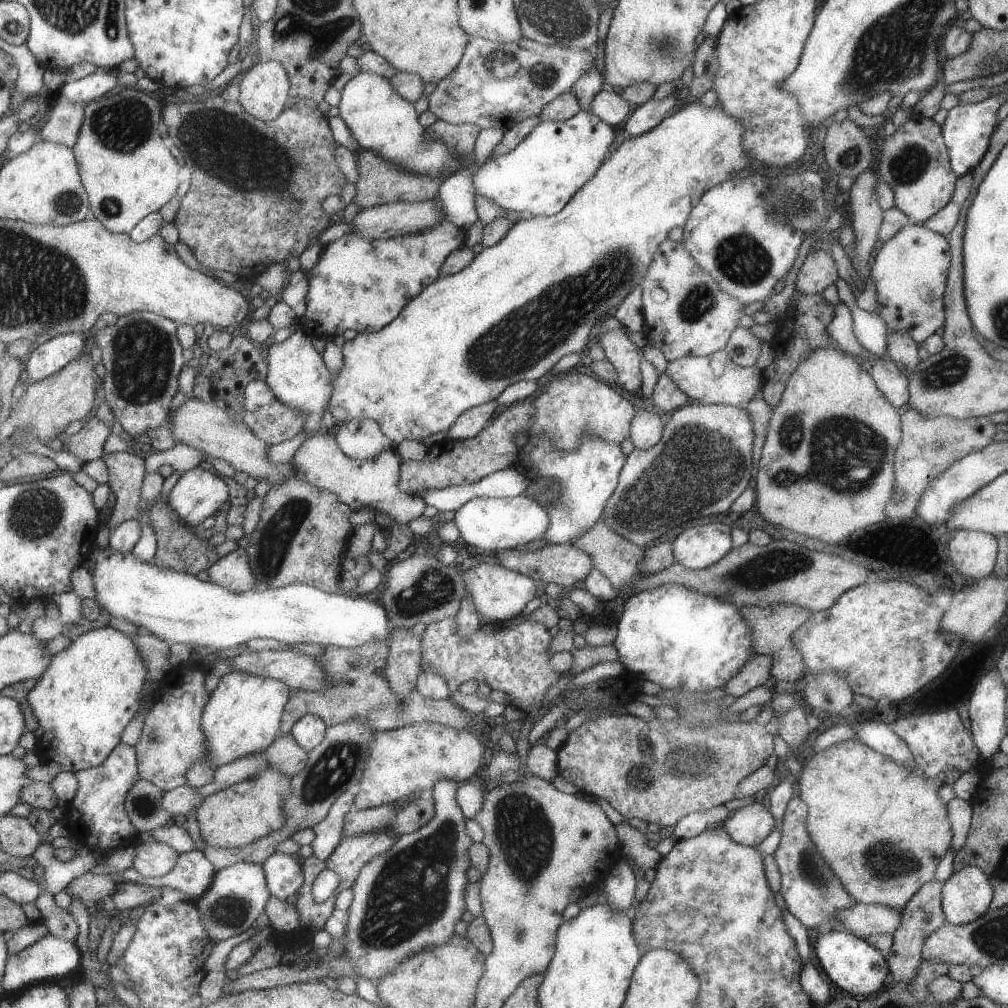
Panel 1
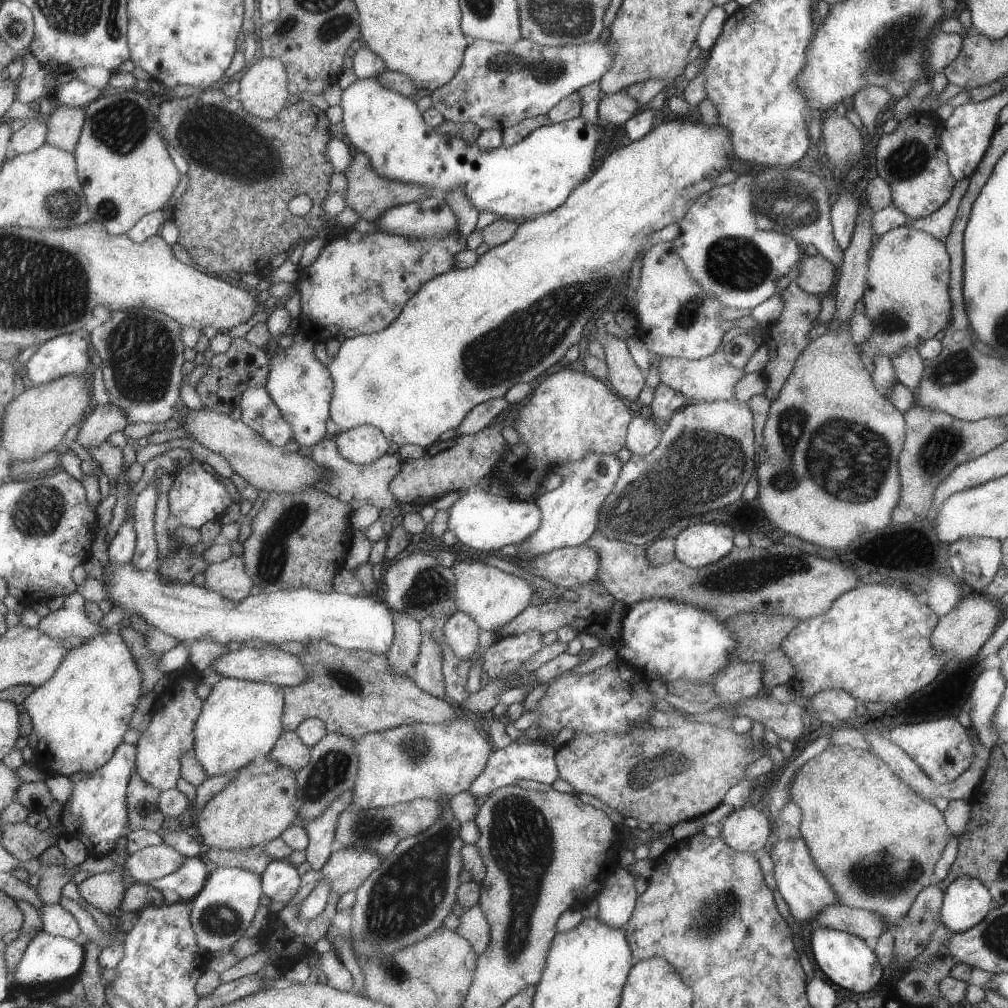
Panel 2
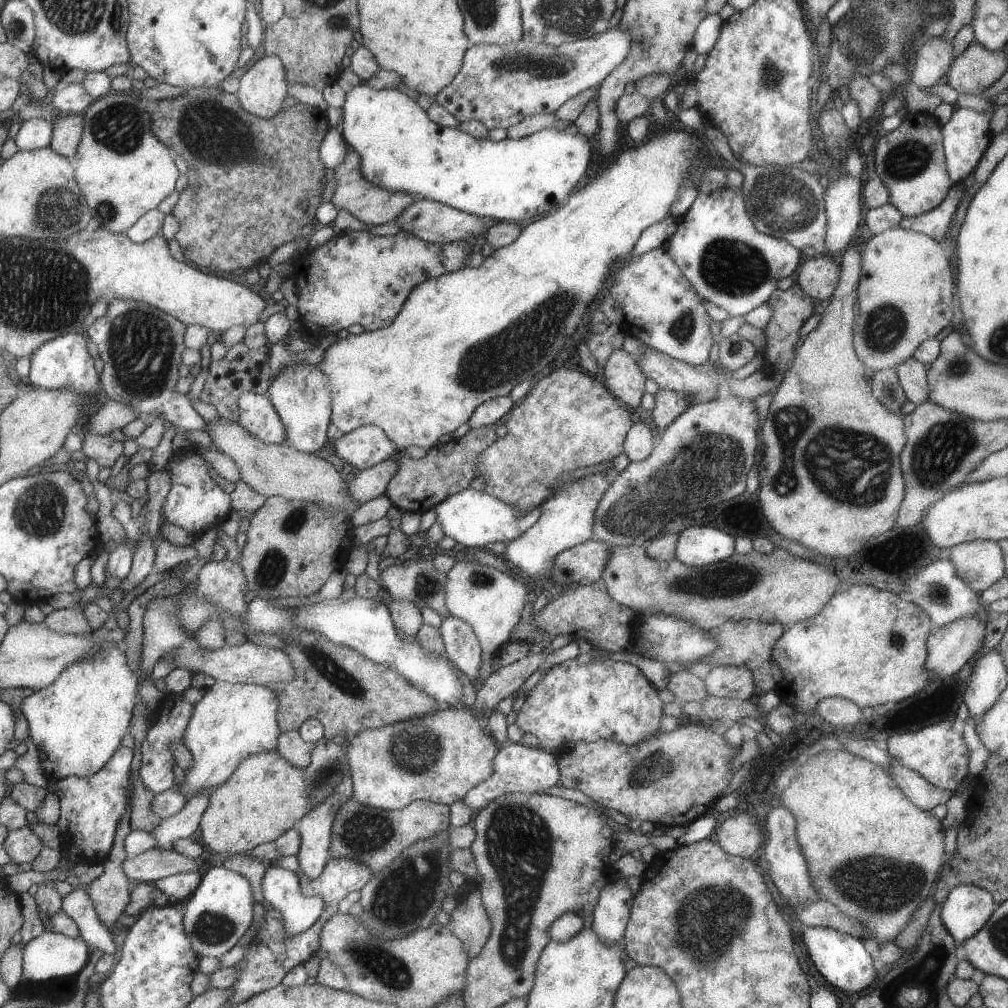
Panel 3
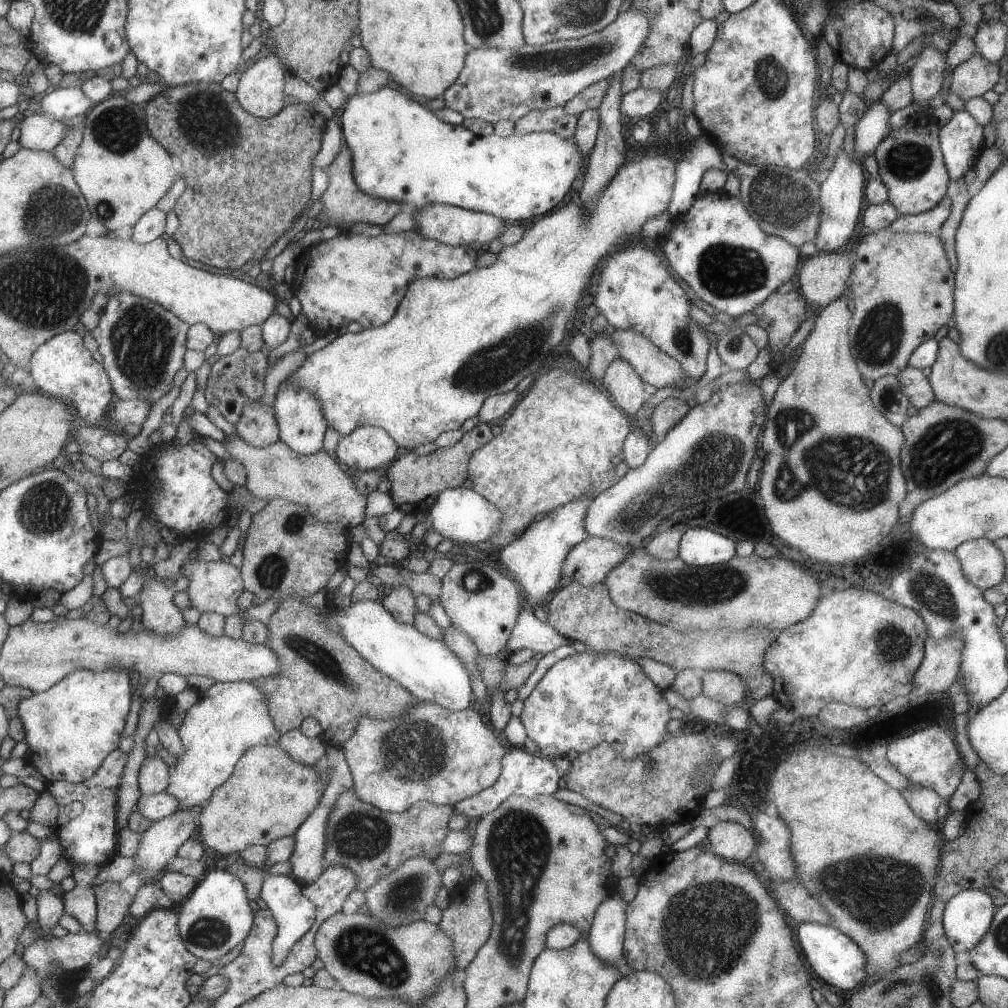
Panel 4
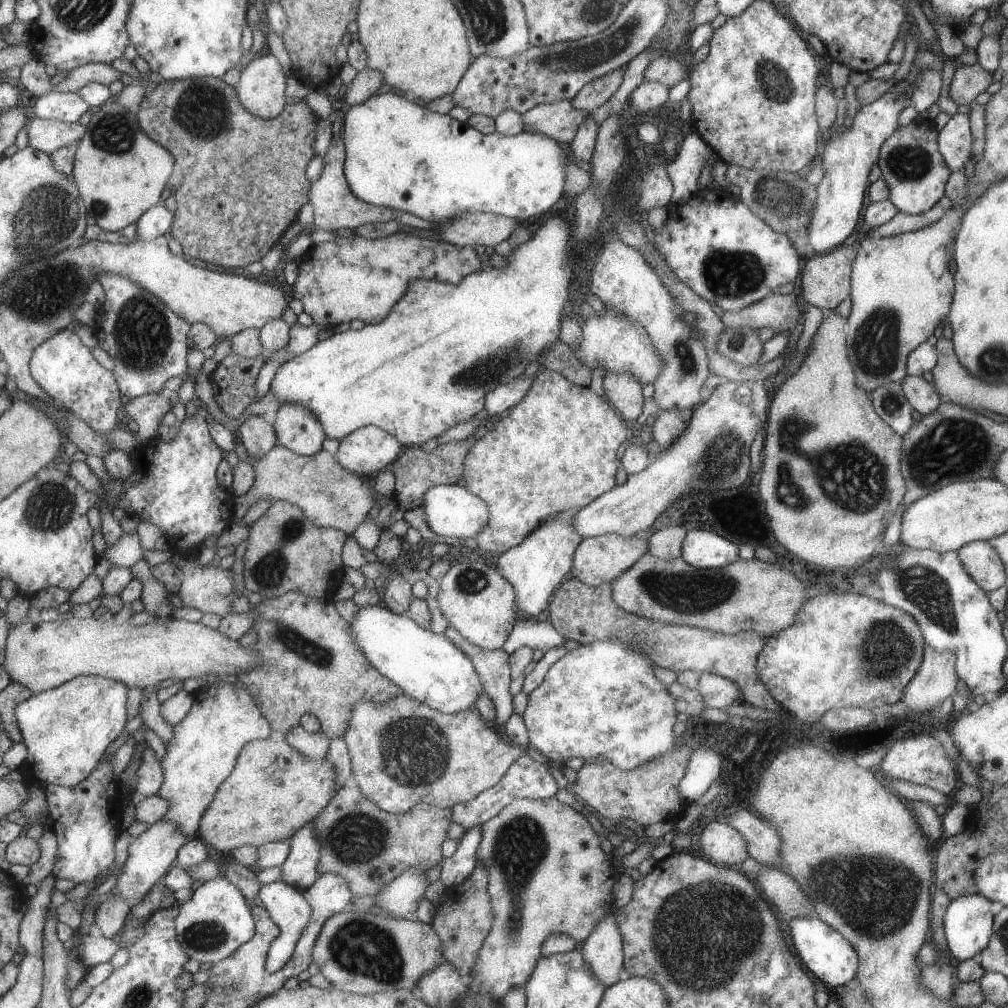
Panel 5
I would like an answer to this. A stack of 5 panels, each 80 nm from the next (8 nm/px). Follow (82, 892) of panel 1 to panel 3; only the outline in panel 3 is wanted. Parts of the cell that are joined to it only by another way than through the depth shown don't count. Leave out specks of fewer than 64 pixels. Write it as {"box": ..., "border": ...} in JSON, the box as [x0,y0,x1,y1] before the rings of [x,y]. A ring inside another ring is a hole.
{"box":[88,806,132,927],"border":[[[130,806],[121,820],[112,852],[103,861],[105,872],[88,886],[97,914],[108,927],[126,912],[127,905],[132,901],[130,878],[124,871],[124,862],[130,857],[126,849],[126,838],[132,831]]]}

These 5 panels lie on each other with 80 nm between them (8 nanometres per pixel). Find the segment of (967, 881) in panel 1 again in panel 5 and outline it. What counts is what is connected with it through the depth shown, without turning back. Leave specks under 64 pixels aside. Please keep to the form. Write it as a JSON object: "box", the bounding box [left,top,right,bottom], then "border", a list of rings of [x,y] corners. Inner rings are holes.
{"box":[943,892,993,961],"border":[[[977,892],[959,895],[950,900],[943,916],[944,935],[950,956],[954,956],[958,961],[976,957],[991,936],[993,915],[992,902]]]}

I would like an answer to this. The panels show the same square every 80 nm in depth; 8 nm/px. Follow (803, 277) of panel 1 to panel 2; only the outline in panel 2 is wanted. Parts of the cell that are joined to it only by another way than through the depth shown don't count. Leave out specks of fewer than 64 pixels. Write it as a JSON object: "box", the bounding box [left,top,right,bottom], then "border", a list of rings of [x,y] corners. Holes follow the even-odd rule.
{"box":[795,254,837,297],"border":[[[817,254],[805,256],[799,262],[795,281],[807,294],[822,297],[827,292],[831,292],[837,276],[837,268],[828,259]]]}

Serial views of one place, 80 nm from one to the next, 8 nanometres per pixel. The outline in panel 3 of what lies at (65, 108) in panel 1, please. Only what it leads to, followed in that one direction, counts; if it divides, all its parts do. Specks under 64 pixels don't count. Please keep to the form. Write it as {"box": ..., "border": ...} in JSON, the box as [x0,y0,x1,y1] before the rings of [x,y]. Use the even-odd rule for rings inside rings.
{"box":[50,114,84,157],"border":[[[57,114],[52,121],[54,133],[50,147],[63,156],[75,157],[84,133],[84,115]]]}

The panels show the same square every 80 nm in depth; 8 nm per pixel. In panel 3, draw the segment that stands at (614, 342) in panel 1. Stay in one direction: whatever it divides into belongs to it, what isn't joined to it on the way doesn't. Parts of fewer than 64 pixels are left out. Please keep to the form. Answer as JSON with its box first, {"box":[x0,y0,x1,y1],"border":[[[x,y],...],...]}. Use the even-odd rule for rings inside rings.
{"box":[600,347,646,409],"border":[[[621,347],[609,353],[600,375],[600,381],[625,406],[637,409],[643,396],[646,376],[635,358]]]}

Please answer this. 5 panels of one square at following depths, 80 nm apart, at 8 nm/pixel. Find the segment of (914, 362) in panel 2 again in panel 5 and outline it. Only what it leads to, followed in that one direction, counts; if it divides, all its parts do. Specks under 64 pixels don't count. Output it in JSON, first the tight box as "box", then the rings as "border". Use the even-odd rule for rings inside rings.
{"box":[900,376,939,416],"border":[[[905,376],[900,382],[905,400],[909,407],[921,416],[931,414],[939,406],[939,394],[931,383],[925,382],[922,376]]]}

